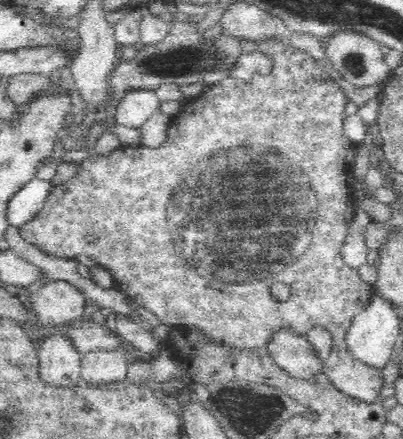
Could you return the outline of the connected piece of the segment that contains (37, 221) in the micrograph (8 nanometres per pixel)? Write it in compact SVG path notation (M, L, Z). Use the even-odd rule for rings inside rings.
M266 38L266 41L258 41L256 51L261 51L271 59L272 67L266 75L255 73L250 83L242 79L226 77L208 86L202 95L180 107L178 113L172 116L166 139L158 147L146 147L141 143L121 145L112 153L88 155L77 165L75 174L52 186L36 217L22 225L19 232L27 243L36 245L48 256L72 259L77 258L78 255L88 255L113 277L112 287L133 299L139 307L152 311L162 323L170 326L192 325L194 328L204 330L216 341L229 346L238 348L265 346L272 332L286 326L304 335L310 328L322 327L330 332L332 351L324 362L324 369L321 372L326 374L340 391L358 400L373 402L380 399L380 389L386 385L383 379L384 371L374 370L368 364L357 360L349 353L345 340L352 318L366 307L374 294L372 286L361 278L357 269L346 265L342 255L355 214L356 193L353 186L353 165L357 156L357 145L343 135L342 118L346 115L344 108L348 98L340 83L332 79L333 75L324 71L321 62L308 52L294 48L290 42L280 38ZM88 236L93 236L96 241L87 241ZM278 282L290 287L289 298L284 302L270 294L271 285Z

